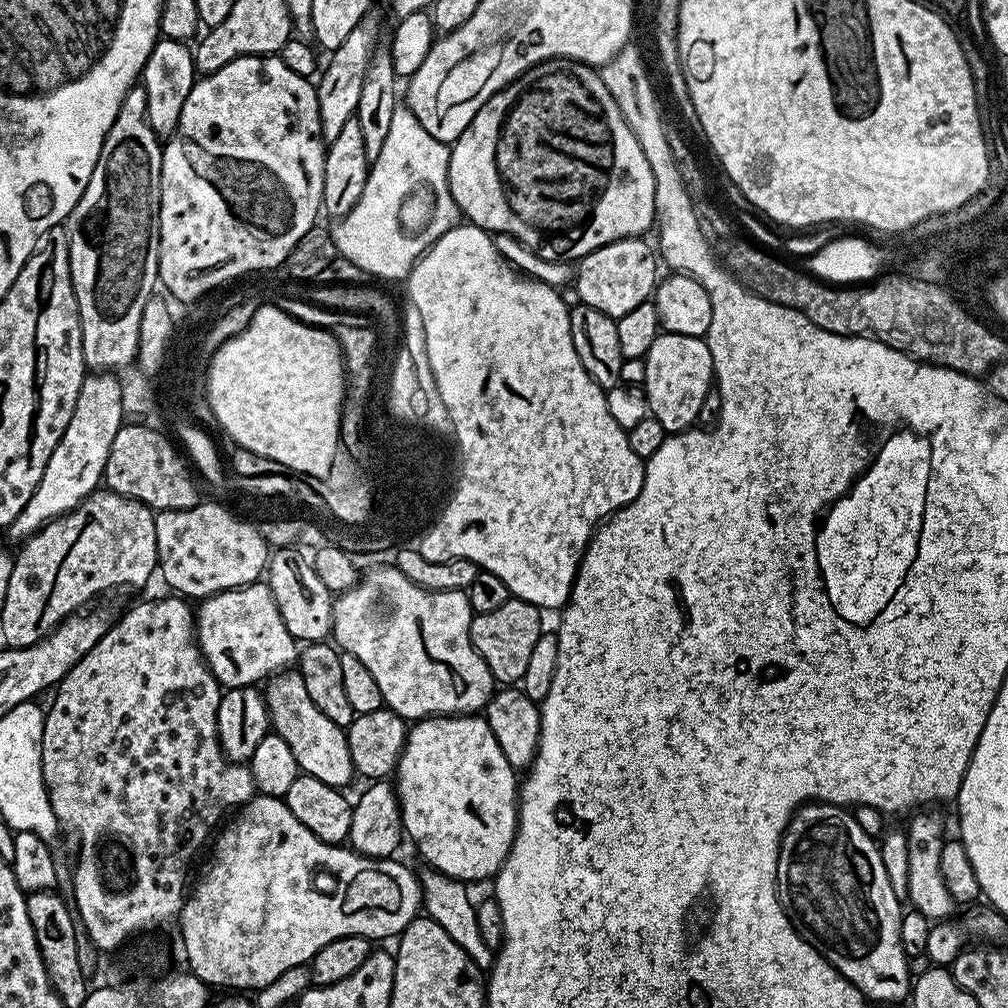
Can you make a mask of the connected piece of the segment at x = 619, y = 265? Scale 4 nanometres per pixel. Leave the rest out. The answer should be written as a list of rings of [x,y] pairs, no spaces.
[[[635,236],[615,240],[579,261],[574,279],[574,289],[579,296],[579,303],[594,306],[594,310],[602,310],[602,314],[613,318],[630,314],[634,306],[649,303],[658,283],[658,256],[653,245],[651,248],[646,241],[647,239]]]

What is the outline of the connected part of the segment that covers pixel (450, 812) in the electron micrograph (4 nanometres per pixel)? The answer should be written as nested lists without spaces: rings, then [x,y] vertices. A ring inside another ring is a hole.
[[[472,714],[462,716],[425,716],[423,720],[417,720],[408,729],[408,737],[404,743],[404,749],[400,760],[396,763],[394,773],[394,787],[396,797],[400,800],[400,823],[403,831],[416,843],[420,856],[425,860],[429,869],[436,869],[452,879],[463,882],[470,880],[491,881],[496,873],[500,871],[502,862],[506,860],[510,852],[510,846],[516,837],[516,814],[518,811],[518,772],[506,762],[506,754],[502,754],[502,746],[498,746],[498,738],[490,731],[488,721],[483,715]]]

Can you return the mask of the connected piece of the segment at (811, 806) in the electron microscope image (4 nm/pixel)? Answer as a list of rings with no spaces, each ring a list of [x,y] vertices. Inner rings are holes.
[[[809,802],[797,808],[780,843],[776,888],[780,893],[780,904],[788,913],[789,921],[795,924],[796,931],[820,949],[821,954],[860,993],[866,994],[869,1001],[896,1004],[909,999],[914,976],[908,973],[910,957],[902,950],[902,901],[890,890],[890,878],[884,873],[877,841],[862,830],[847,807]]]

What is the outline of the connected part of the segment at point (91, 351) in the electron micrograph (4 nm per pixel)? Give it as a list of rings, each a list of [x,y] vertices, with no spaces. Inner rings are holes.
[[[131,88],[122,98],[118,118],[102,142],[102,154],[94,166],[94,174],[82,190],[82,198],[68,215],[68,249],[70,250],[70,278],[78,302],[82,354],[85,369],[93,373],[115,373],[137,359],[140,350],[142,310],[158,288],[158,250],[160,249],[160,171],[162,170],[162,141],[154,134],[146,114],[146,90]]]

